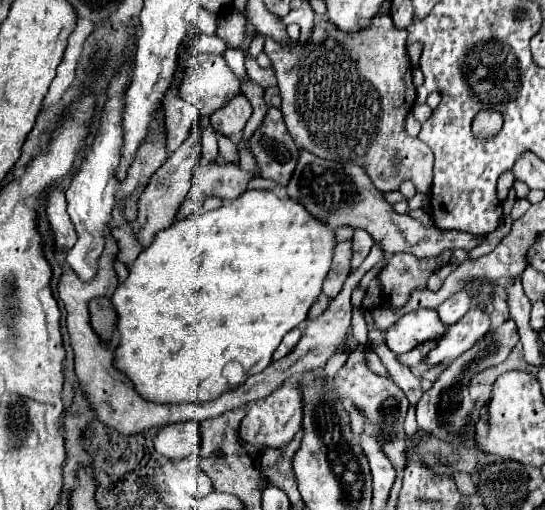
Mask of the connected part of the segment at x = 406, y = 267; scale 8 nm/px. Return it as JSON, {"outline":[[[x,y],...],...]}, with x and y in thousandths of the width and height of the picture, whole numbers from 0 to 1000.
{"outline":[[[734,494],[730,502],[716,502],[712,522],[694,537],[694,545],[697,545],[697,553],[701,553],[701,596],[705,596],[708,604],[734,608],[734,604],[749,592],[752,576],[756,576],[763,565],[782,565],[785,541],[789,541],[793,533],[807,529],[811,518],[818,518],[826,502],[829,502],[829,494],[818,494],[818,502],[807,502],[804,510],[760,510],[760,502],[741,498],[741,494]]]}

